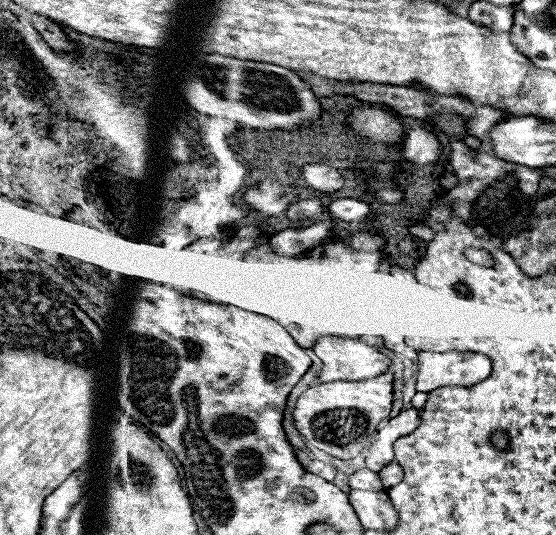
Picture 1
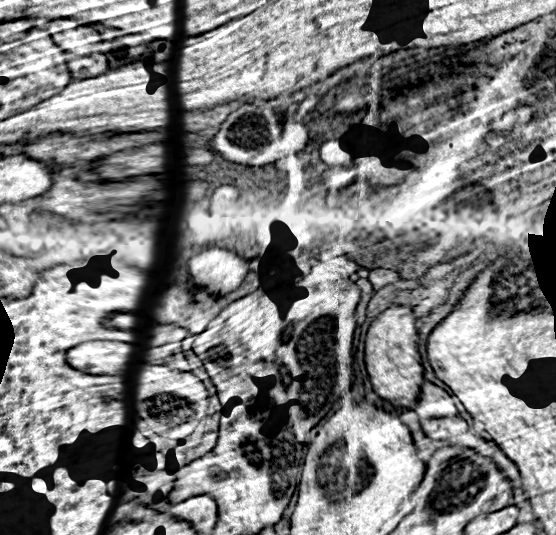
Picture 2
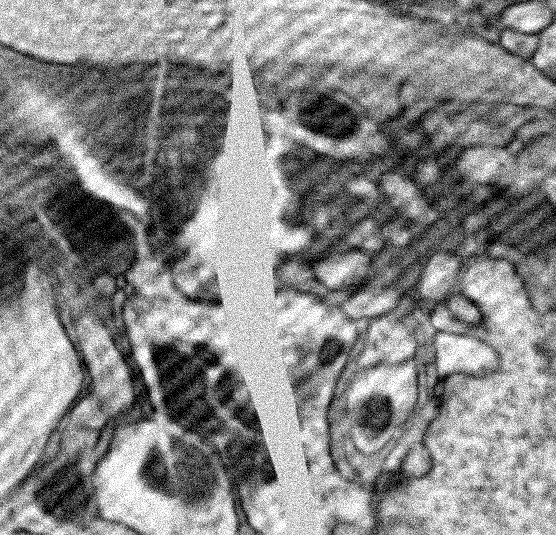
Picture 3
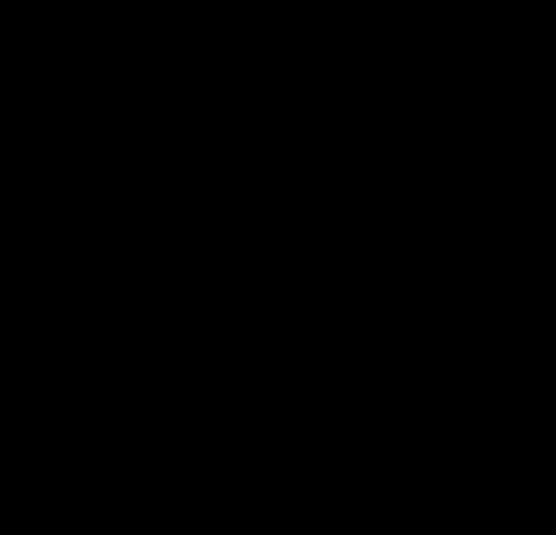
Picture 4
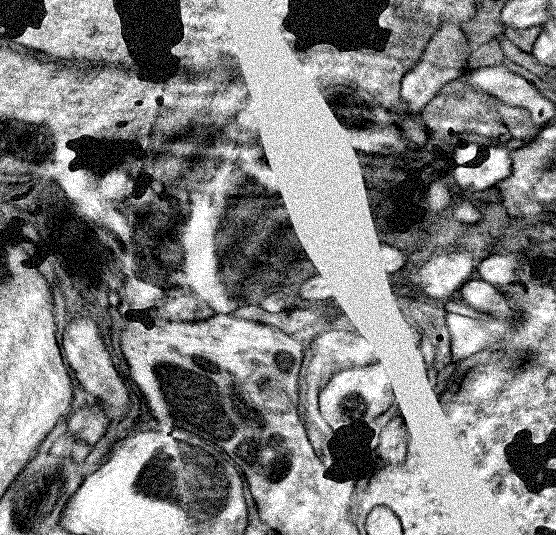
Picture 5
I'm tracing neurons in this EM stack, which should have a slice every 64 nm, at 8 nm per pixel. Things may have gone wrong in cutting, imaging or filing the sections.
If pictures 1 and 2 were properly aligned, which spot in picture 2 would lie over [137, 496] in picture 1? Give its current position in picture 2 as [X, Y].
[341, 493]

